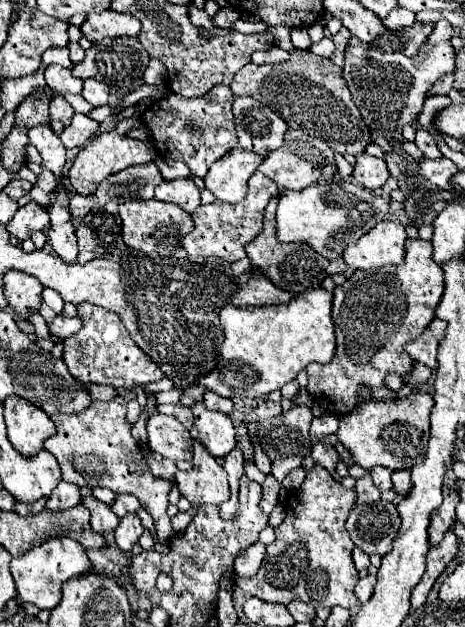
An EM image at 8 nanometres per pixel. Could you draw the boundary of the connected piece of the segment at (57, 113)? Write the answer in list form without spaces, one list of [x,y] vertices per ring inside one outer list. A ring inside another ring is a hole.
[[[52,98],[52,102],[50,102],[50,118],[54,118],[54,120],[70,120],[72,116],[74,116],[74,110],[64,98]]]

